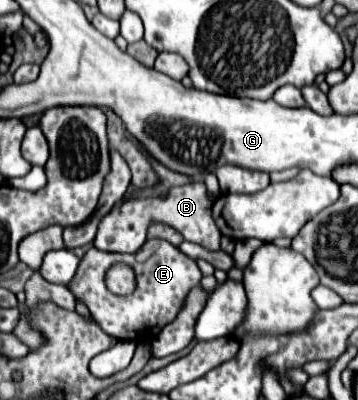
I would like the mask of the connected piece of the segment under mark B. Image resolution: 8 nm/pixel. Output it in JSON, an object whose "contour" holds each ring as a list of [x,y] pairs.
{"contour":[[[191,182],[187,186],[171,188],[171,192],[163,198],[127,200],[121,206],[113,208],[103,218],[93,244],[95,244],[95,248],[99,248],[103,252],[129,252],[129,254],[137,252],[145,244],[145,234],[147,234],[149,224],[157,220],[157,222],[175,226],[175,230],[179,230],[185,240],[217,252],[221,248],[221,234],[211,218],[211,200],[205,194],[207,194],[207,188],[203,182]]]}

